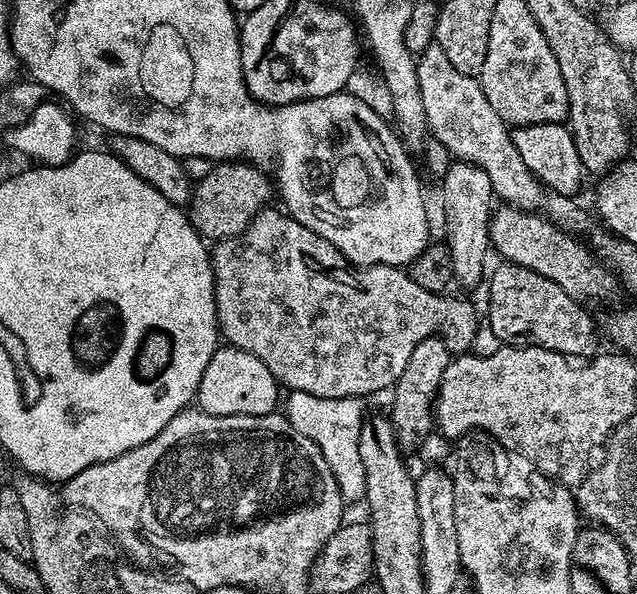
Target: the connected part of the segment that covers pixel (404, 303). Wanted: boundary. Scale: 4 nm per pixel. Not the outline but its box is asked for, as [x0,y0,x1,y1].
[210,208,476,398]

